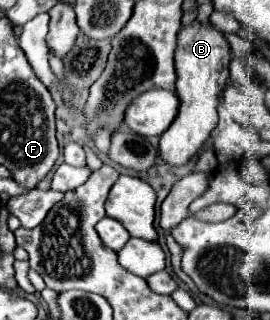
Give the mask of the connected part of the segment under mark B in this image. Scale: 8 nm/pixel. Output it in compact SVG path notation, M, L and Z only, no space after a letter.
M192 22L188 28L182 28L178 34L176 46L176 94L180 100L180 108L170 128L160 136L158 156L170 166L184 166L188 160L204 146L216 128L218 114L216 106L220 102L220 90L224 90L224 82L230 78L230 46L224 42L224 34L214 26L202 26Z

